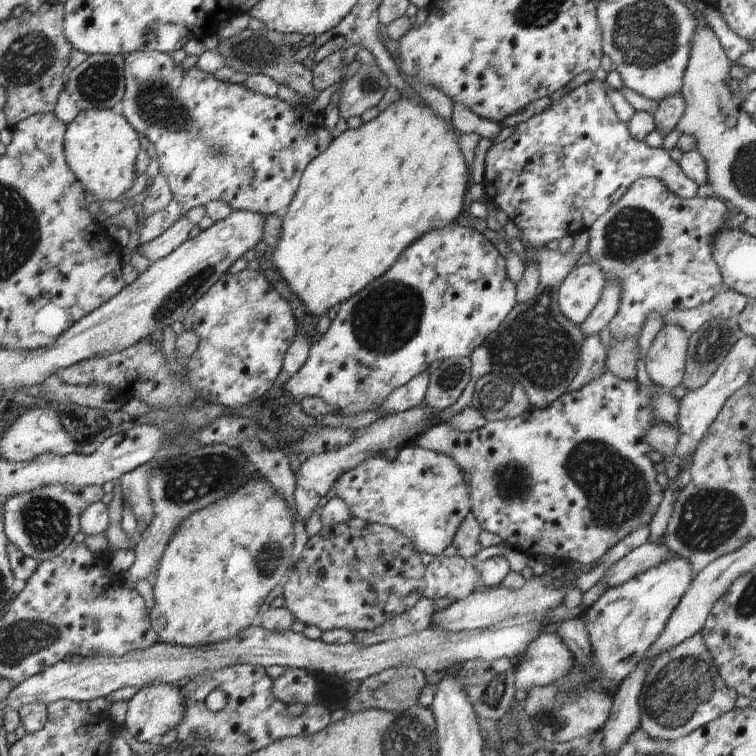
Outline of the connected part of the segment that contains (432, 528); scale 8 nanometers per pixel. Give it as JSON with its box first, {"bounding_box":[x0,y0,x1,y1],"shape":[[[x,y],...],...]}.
{"bounding_box":[333,443,471,557],"shape":[[[412,443],[399,450],[394,459],[372,457],[347,470],[333,489],[346,502],[352,517],[391,526],[407,536],[420,553],[434,557],[452,545],[460,524],[471,513],[469,488],[454,459]]]}

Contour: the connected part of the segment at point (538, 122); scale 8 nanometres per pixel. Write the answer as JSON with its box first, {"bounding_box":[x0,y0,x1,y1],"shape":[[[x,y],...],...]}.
{"bounding_box":[482,79,699,263],"shape":[[[592,79],[562,95],[559,100],[552,101],[542,113],[518,123],[508,138],[492,145],[484,158],[482,183],[486,198],[496,208],[504,210],[507,218],[519,228],[525,242],[526,260],[536,263],[533,256],[538,249],[544,249],[548,242],[565,235],[588,231],[640,177],[657,178],[669,191],[683,199],[696,197],[699,187],[682,172],[664,147],[650,147],[630,134],[627,124],[618,119],[603,83]]]}

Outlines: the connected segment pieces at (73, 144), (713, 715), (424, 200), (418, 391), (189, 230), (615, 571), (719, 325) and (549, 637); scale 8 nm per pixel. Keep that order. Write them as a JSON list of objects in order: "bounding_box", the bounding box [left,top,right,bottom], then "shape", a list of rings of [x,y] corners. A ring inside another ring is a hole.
[{"bounding_box":[65,109,141,201],"shape":[[[88,109],[66,125],[65,159],[86,191],[101,201],[116,200],[132,188],[137,178],[134,166],[141,150],[138,139],[139,134],[121,114],[112,109]]]},{"bounding_box":[638,633,737,741],"shape":[[[698,633],[684,639],[684,642],[679,645],[661,652],[651,660],[638,697],[640,728],[644,729],[649,737],[662,739],[663,741],[673,741],[732,710],[735,707],[737,698],[737,692],[723,681],[715,668],[714,659],[705,645],[703,634]]]},{"bounding_box":[273,97,471,318],"shape":[[[400,97],[376,118],[362,123],[355,129],[346,129],[329,142],[328,148],[319,154],[302,173],[298,190],[292,202],[287,206],[282,216],[282,230],[280,240],[273,250],[273,265],[276,266],[282,278],[286,280],[292,292],[304,302],[307,312],[318,318],[336,306],[348,300],[353,294],[360,292],[369,282],[380,278],[395,263],[395,260],[415,240],[428,234],[430,231],[444,228],[447,224],[456,221],[462,212],[462,197],[471,184],[471,171],[462,154],[459,145],[459,136],[450,120],[447,121],[436,114],[426,103],[419,103],[416,99]]]},{"bounding_box":[379,371,430,416],"shape":[[[422,371],[420,374],[417,374],[404,386],[393,390],[385,398],[384,405],[379,409],[388,416],[392,413],[399,413],[424,404],[429,378],[430,373],[428,371]]]},{"bounding_box":[137,216,196,262],"shape":[[[182,216],[172,226],[165,230],[160,236],[146,244],[137,247],[139,254],[148,258],[151,262],[168,256],[176,250],[187,238],[191,237],[196,231],[196,227]]]},{"bounding_box":[601,542,673,590],"shape":[[[646,542],[611,564],[601,580],[607,585],[607,590],[613,589],[652,568],[656,563],[667,561],[673,554],[666,546]]]},{"bounding_box":[683,318,742,391],"shape":[[[715,318],[688,336],[683,376],[688,391],[698,390],[715,373],[742,335],[736,320]]]},{"bounding_box":[515,630,573,695],"shape":[[[550,630],[538,635],[519,657],[515,674],[516,691],[520,695],[531,686],[554,684],[571,672],[573,662],[572,651],[556,632]]]}]

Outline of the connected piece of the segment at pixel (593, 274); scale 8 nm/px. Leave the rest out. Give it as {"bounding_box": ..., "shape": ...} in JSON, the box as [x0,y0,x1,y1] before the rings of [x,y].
{"bounding_box":[558,264,606,325],"shape":[[[596,264],[574,266],[558,289],[561,313],[581,325],[600,300],[606,276]]]}

